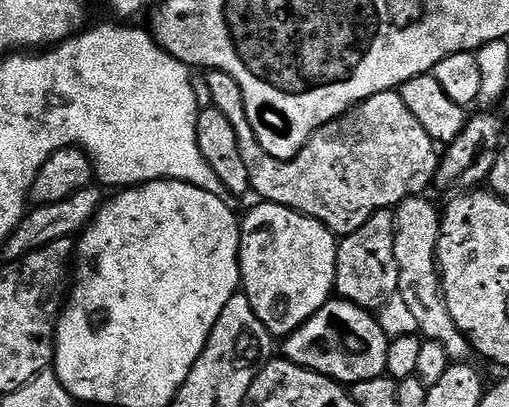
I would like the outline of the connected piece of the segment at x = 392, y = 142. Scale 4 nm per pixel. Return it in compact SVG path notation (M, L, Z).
M220 69L210 70L206 76L212 95L212 106L221 111L221 115L225 115L225 119L233 127L239 144L239 154L247 169L250 188L256 189L263 196L260 198L264 202L296 209L306 217L320 221L332 233L346 235L357 232L374 213L390 210L398 206L404 198L422 194L423 188L434 182L435 170L439 167L440 159L436 142L432 141L425 127L421 127L421 123L413 119L413 111L405 107L398 92L375 93L369 99L360 101L352 109L348 109L346 113L316 131L294 159L278 161L264 154L263 148L253 135L253 127L249 127L243 92L241 87L237 87L237 79L233 79L233 75Z

